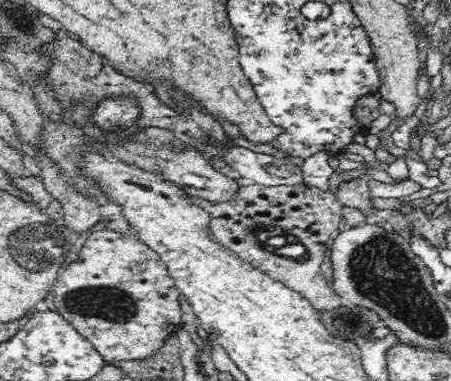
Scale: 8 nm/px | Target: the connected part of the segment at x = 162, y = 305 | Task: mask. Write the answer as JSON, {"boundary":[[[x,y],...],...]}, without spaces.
{"boundary":[[[107,228],[96,229],[86,239],[86,243],[82,245],[80,253],[78,253],[78,261],[71,262],[62,272],[53,284],[53,297],[57,312],[66,321],[73,325],[78,333],[81,333],[90,343],[94,346],[94,349],[107,361],[108,364],[114,364],[115,362],[124,360],[141,360],[153,356],[158,348],[161,348],[166,339],[170,335],[177,332],[181,326],[180,316],[182,310],[180,310],[180,304],[178,303],[178,296],[180,291],[175,284],[174,278],[170,277],[169,270],[166,264],[161,260],[158,253],[154,252],[150,247],[147,247],[144,243],[141,243],[136,235],[126,235],[125,233],[118,233]]]}

